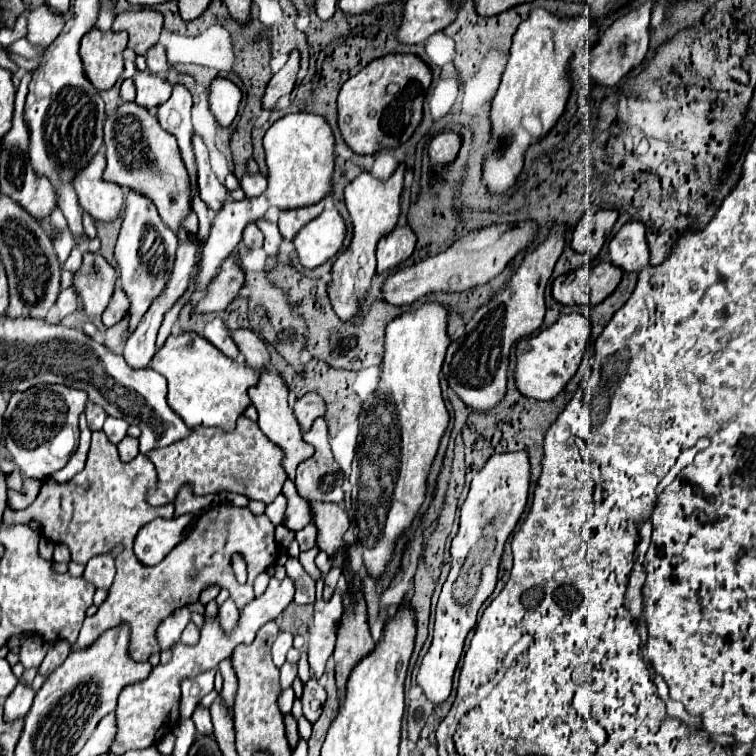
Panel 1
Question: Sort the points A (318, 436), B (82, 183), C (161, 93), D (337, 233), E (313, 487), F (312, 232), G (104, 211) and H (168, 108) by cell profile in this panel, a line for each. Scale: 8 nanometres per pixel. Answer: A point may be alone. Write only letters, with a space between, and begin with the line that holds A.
A E
B G
C
D F
H

